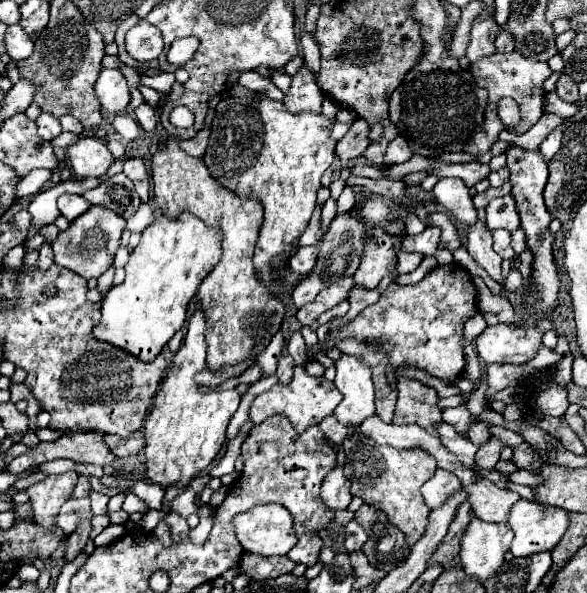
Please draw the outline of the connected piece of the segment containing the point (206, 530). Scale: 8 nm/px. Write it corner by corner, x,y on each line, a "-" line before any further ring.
195,498
195,504
199,508
198,516
200,519
199,524
190,530
189,538
193,543
203,544
213,527
214,511
209,505
203,504
200,499

